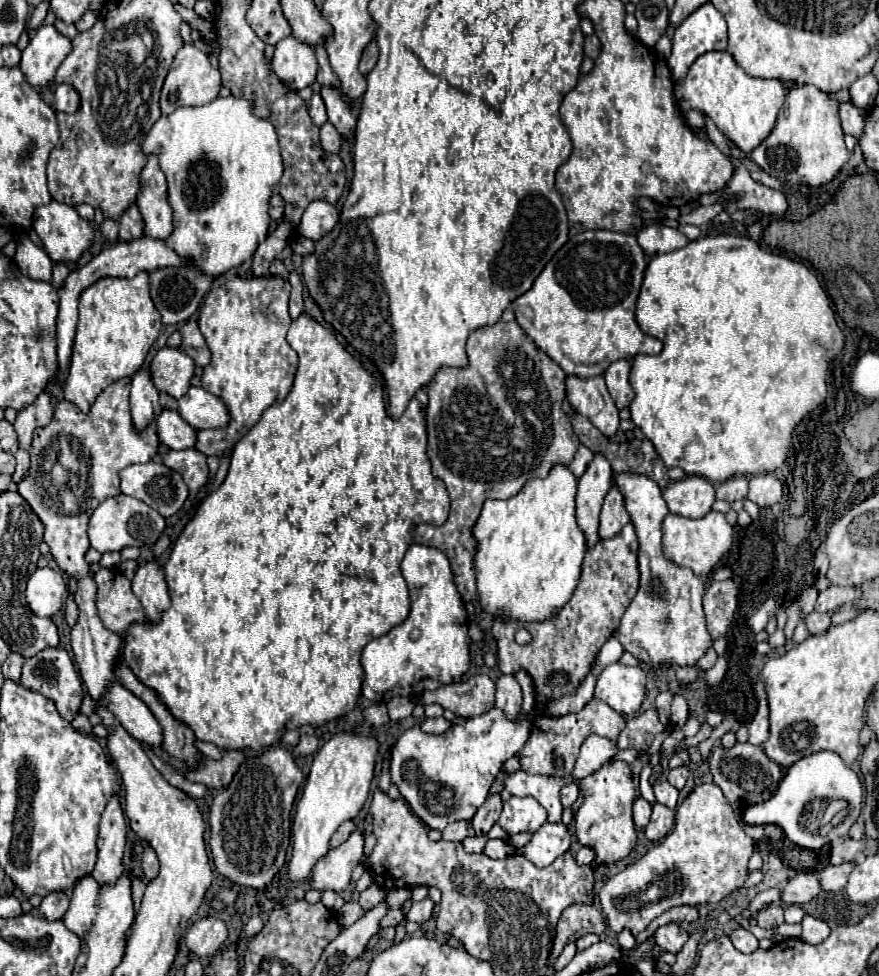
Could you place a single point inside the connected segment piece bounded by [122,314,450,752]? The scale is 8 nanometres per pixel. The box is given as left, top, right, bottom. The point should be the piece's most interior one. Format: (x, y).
(283, 575)

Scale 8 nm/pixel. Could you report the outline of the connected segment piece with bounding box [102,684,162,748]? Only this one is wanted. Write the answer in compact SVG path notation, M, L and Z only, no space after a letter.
M112 684L102 702L138 742L154 748L162 746L162 726L158 724L150 708L122 684Z

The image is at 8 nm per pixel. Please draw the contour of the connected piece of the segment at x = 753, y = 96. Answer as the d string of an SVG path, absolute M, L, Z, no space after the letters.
M706 52L690 66L686 78L674 84L674 96L684 114L688 110L704 112L728 140L744 154L750 154L772 132L786 98L786 88L780 80L748 76L728 52Z

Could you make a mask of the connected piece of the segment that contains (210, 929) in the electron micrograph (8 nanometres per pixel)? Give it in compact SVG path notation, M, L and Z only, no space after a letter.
M206 916L196 920L188 934L186 934L186 946L192 954L198 958L212 958L228 940L228 928L220 918Z

